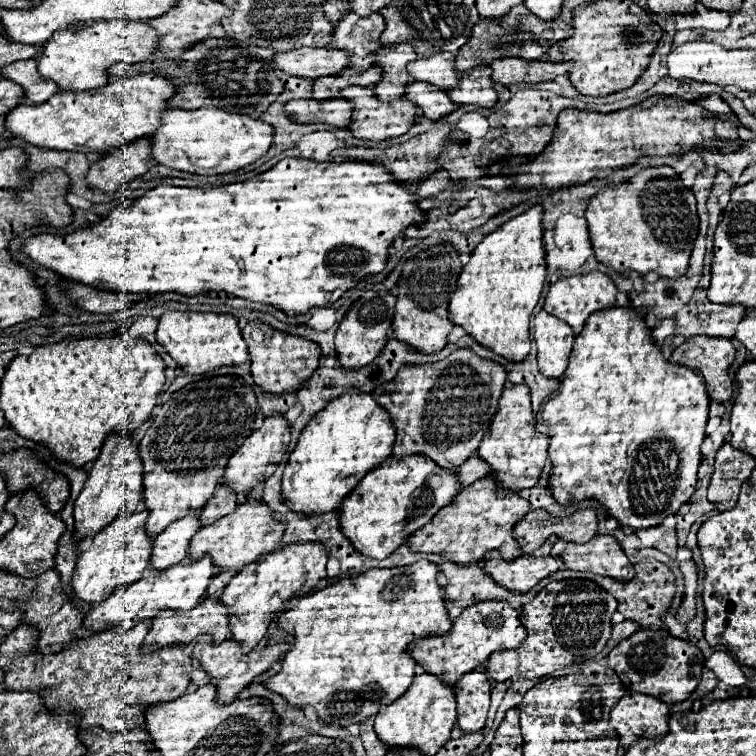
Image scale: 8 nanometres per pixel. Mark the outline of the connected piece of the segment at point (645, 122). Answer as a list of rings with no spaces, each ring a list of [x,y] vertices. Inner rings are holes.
[[[652,96],[642,104],[610,114],[562,110],[554,130],[554,142],[528,164],[516,168],[512,176],[518,188],[558,190],[572,184],[586,184],[604,170],[618,170],[634,164],[640,156],[668,156],[692,150],[740,150],[740,124],[722,120],[706,108],[670,96]]]

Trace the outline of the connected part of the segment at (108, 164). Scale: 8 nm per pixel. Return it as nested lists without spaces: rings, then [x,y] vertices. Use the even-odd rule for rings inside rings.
[[[138,138],[118,150],[108,152],[100,162],[92,164],[88,172],[88,186],[114,194],[126,188],[134,178],[148,172],[148,160],[152,158],[150,138]]]

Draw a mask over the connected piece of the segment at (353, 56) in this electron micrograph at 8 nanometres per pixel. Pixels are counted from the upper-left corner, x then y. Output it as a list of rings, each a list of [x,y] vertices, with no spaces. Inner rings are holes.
[[[354,12],[346,14],[336,30],[334,30],[334,44],[332,48],[346,50],[350,54],[350,67],[365,71],[369,66],[374,66],[374,54],[382,46],[380,34],[384,32],[386,22],[382,14],[372,14],[370,18],[360,18]],[[372,20],[372,26],[370,26]]]

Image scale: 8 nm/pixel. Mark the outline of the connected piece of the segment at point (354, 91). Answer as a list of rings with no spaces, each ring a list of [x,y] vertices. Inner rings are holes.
[[[352,86],[352,88],[344,90],[344,92],[342,92],[342,96],[344,96],[346,100],[374,100],[374,98],[370,98],[368,90],[370,90],[370,88],[360,88],[360,86]]]

